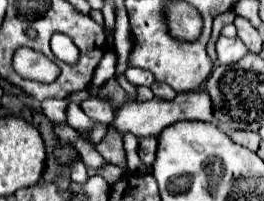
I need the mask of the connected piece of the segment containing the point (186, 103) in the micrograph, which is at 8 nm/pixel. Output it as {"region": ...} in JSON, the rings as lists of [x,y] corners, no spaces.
{"region":[[[198,89],[198,91],[188,91],[188,93],[178,93],[172,101],[164,101],[164,99],[152,99],[152,101],[144,101],[144,103],[126,103],[120,109],[114,111],[114,127],[124,135],[124,133],[134,133],[136,137],[158,137],[168,125],[178,123],[178,121],[206,121],[206,123],[214,123],[214,115],[212,115],[212,99],[206,91]]]}

